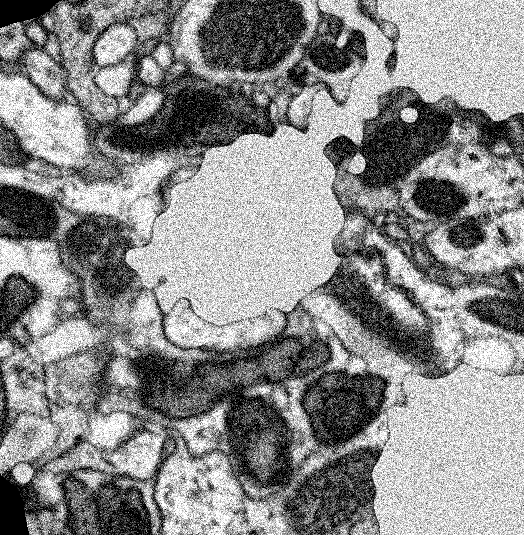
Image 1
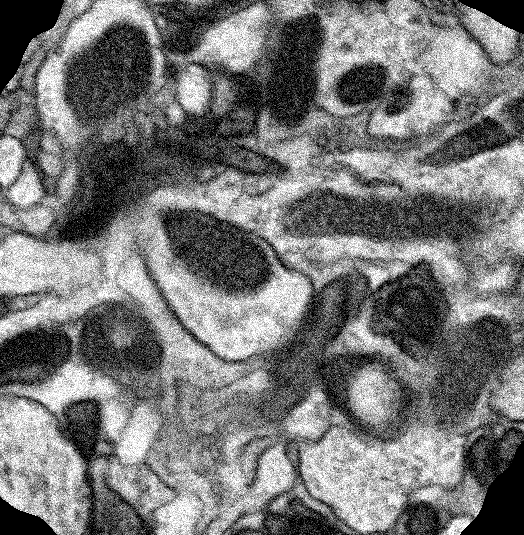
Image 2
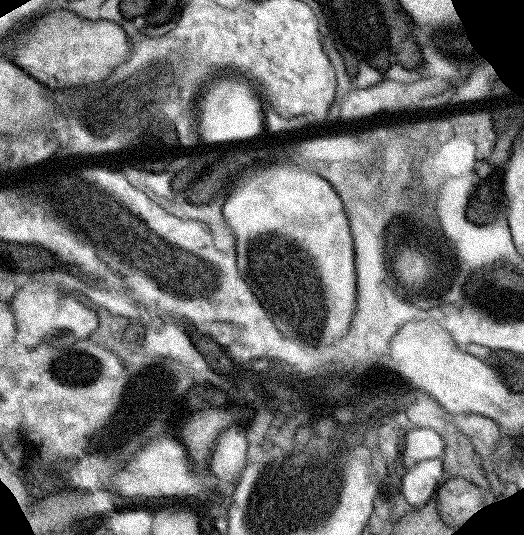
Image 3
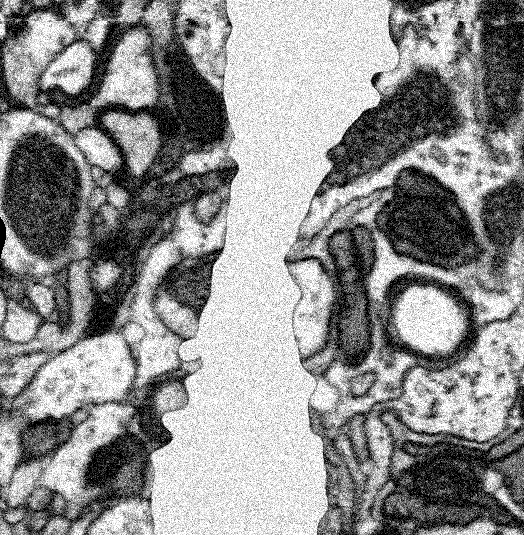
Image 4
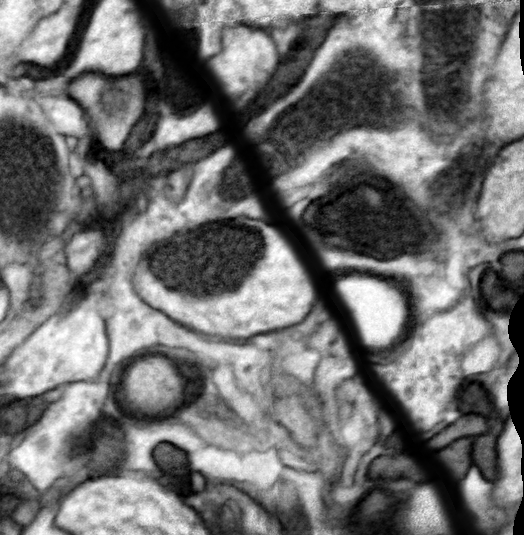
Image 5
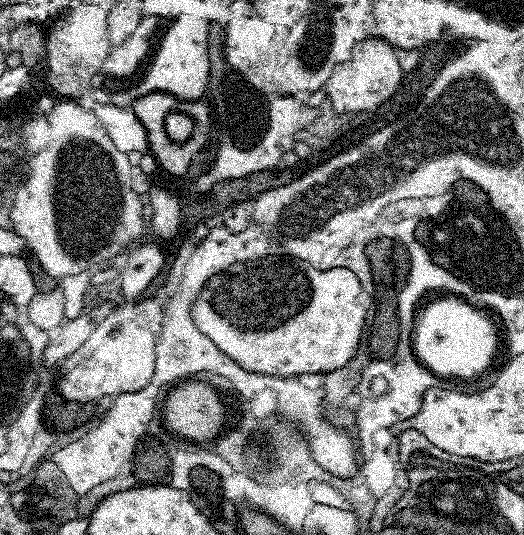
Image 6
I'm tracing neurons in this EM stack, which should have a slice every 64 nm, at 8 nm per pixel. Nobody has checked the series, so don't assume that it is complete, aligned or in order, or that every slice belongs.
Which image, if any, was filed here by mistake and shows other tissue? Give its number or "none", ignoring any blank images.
none

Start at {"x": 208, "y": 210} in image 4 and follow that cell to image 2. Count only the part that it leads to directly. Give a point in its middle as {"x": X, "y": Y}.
{"x": 257, "y": 185}

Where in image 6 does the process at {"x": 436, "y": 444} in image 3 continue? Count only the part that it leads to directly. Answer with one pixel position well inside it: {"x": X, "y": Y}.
{"x": 46, "y": 312}

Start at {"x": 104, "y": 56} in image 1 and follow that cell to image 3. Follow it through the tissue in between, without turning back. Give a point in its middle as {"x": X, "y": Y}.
{"x": 419, "y": 482}

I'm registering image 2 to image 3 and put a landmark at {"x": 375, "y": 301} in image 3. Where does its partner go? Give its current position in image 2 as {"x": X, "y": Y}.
{"x": 137, "y": 290}

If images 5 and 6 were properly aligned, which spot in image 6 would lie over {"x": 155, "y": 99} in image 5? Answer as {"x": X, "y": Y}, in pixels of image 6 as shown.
{"x": 218, "y": 130}

